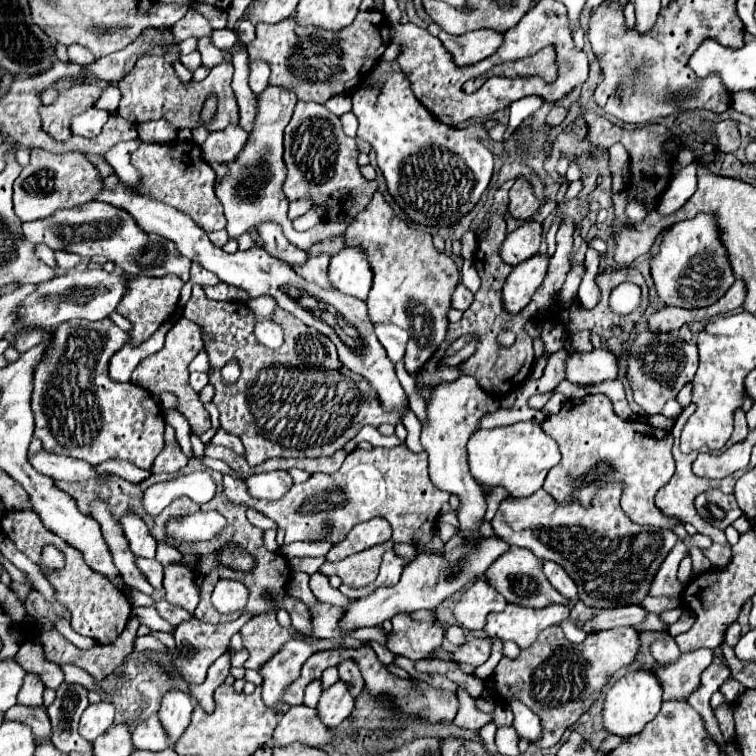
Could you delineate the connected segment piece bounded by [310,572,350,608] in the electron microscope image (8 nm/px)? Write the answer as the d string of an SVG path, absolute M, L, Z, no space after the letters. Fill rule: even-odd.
M314 572L314 574L310 576L310 590L312 590L312 594L314 594L320 602L328 602L328 604L334 604L334 606L344 606L344 608L350 604L350 600L348 600L340 590L332 588L332 586L328 584L326 576L320 574L320 572Z

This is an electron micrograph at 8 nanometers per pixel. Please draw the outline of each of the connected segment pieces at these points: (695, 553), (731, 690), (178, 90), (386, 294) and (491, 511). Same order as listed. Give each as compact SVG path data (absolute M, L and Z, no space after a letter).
M692 548L692 554L690 554L690 558L692 558L692 566L694 566L694 572L696 574L700 574L700 572L706 572L708 568L710 568L710 560L700 552L700 548Z
M730 678L730 680L726 680L722 686L720 686L720 692L724 694L724 698L726 698L726 702L734 702L742 692L744 692L746 688L738 682L738 680L734 680L734 678Z
M144 56L136 62L134 70L120 82L120 108L118 116L130 120L130 122L150 122L150 120L166 120L174 130L194 130L200 126L200 112L204 108L204 102L208 96L216 96L218 108L214 120L206 126L208 132L224 130L228 124L238 124L238 104L236 96L230 88L234 68L228 62L222 62L210 70L210 74L202 82L188 82L182 84L172 68L172 64L164 62L164 58L158 56Z
M378 190L372 194L368 206L356 214L352 226L348 226L344 234L344 246L362 248L372 268L374 278L366 300L370 320L374 324L396 324L410 334L404 364L408 374L416 378L422 364L436 352L446 334L446 312L450 310L450 296L460 280L454 260L436 250L428 232L420 232L400 220Z
M494 488L494 490L490 490L490 494L488 494L486 498L487 502L487 510L484 516L484 519L490 522L496 514L496 510L498 510L498 504L504 500L508 496L508 492L504 490L504 488Z

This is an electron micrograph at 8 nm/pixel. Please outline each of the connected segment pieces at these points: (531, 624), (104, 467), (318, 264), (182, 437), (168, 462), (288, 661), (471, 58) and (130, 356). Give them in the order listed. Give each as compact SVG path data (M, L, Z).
M508 604L502 612L488 614L484 632L488 638L498 638L502 642L512 640L520 648L528 648L544 628L566 620L568 614L568 606L546 606L544 610L532 610Z
M106 460L98 466L94 466L94 470L96 472L106 472L106 474L118 474L120 478L124 478L128 482L134 482L134 484L140 484L142 480L146 480L150 476L148 470L140 470L134 464L124 462L124 460Z
M318 254L318 256L308 256L308 260L304 264L300 264L300 266L296 264L292 268L304 280L314 282L322 288L330 288L328 286L328 262L330 262L328 254Z
M175 408L164 412L165 421L175 429L177 441L182 452L190 459L193 457L192 444L190 442L190 426Z
M166 444L166 452L160 452L154 460L154 474L178 472L188 463L184 454L176 454L176 444Z
M345 637L322 639L316 642L316 644L306 644L306 642L300 642L300 640L290 640L290 642L284 644L268 662L264 662L264 666L260 668L260 674L262 674L262 678L264 678L264 684L262 684L262 698L264 698L264 704L266 704L268 708L274 708L274 706L280 702L280 694L284 694L284 690L288 688L288 684L294 682L294 680L300 676L302 664L304 664L314 652L338 648L357 649L360 648L360 646L364 646L364 644L370 644L370 646L372 646L372 650L378 654L378 658L380 658L380 662L382 662L384 666L388 666L388 664L394 662L394 654L392 654L388 648L384 648L382 644L378 644L376 640L356 640L356 638Z
M476 30L462 36L450 36L446 32L440 32L438 38L448 54L452 54L456 66L470 66L494 54L502 44L504 34L494 30Z
M164 322L152 338L148 338L144 344L140 346L130 346L126 344L120 352L116 352L112 356L112 362L110 362L110 378L114 382L128 382L130 380L130 374L132 370L138 366L138 362L154 352L158 352L162 346L164 346L164 336L166 332L170 330L170 322Z

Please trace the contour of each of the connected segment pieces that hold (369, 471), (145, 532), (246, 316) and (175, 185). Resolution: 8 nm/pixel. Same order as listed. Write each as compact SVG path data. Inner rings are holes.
M404 444L394 448L354 450L346 456L346 462L336 474L314 474L306 482L294 484L284 498L274 502L250 496L246 482L232 476L224 476L224 494L272 518L276 526L286 532L288 542L314 542L330 536L330 542L336 544L344 540L358 522L382 516L394 530L392 540L412 546L430 540L438 524L440 508L450 498L448 492L432 484L428 476L428 454L414 454Z
M132 512L132 514L126 514L124 518L120 518L120 522L124 526L124 534L130 542L132 552L142 558L154 558L156 556L156 540L152 538L152 534L142 518Z
M200 286L192 288L192 296L184 306L184 316L196 322L202 330L202 340L206 352L210 356L212 374L210 382L216 388L212 402L220 410L220 426L226 432L236 434L244 448L246 448L246 462L250 466L262 464L266 458L318 458L318 456L332 456L338 452L346 442L350 442L362 426L372 424L378 428L380 424L396 426L400 422L398 412L382 410L378 394L370 394L370 384L362 376L354 374L346 366L338 362L336 346L318 330L304 326L298 318L288 314L282 308L274 310L274 320L284 330L284 344L278 350L270 350L262 346L254 336L256 316L250 312L246 302L214 302L208 300ZM234 358L240 366L240 378L234 384L224 384L220 376L220 368Z
M142 142L132 154L132 166L140 172L142 184L136 188L138 194L148 194L176 210L188 214L202 230L214 232L226 228L222 204L214 194L214 174L202 158L200 146L194 142L172 142L172 144L148 144Z

